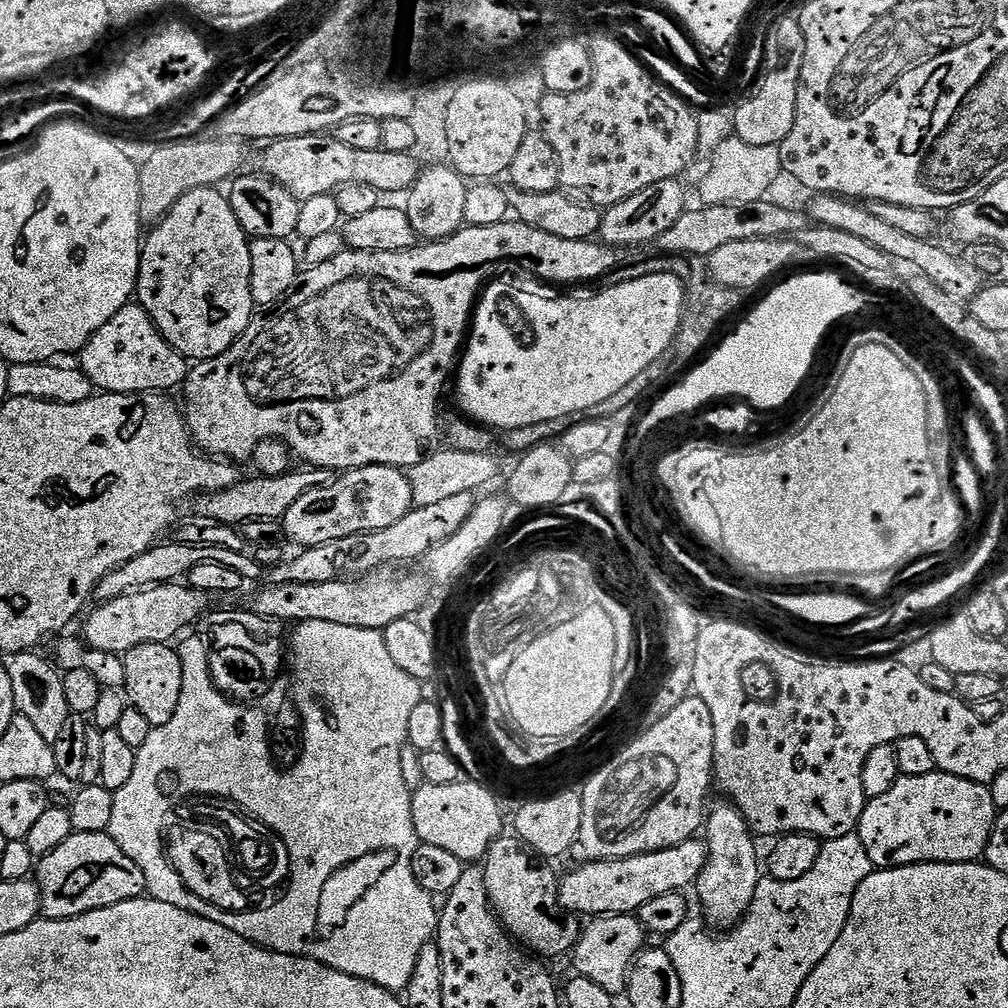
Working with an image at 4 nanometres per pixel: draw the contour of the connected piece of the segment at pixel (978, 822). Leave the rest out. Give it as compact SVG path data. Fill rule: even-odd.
M949 772L901 776L878 798L868 800L858 835L877 869L908 864L970 864L988 851L998 807L987 784L975 784Z

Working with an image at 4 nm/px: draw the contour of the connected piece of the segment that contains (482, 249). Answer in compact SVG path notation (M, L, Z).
M515 218L504 220L498 226L485 228L464 226L459 232L447 236L444 240L424 242L401 252L342 250L337 256L330 256L326 262L305 267L305 272L303 269L298 276L300 285L293 288L279 304L263 314L253 315L244 333L226 351L218 354L218 358L199 361L189 371L188 378L182 385L182 393L184 392L182 411L184 421L188 424L188 433L192 436L192 443L201 453L209 457L227 458L229 461L237 462L236 460L244 459L247 461L263 440L274 439L285 442L297 457L300 455L308 463L305 465L316 470L335 470L343 474L351 469L365 468L371 464L389 464L392 468L409 470L423 460L426 454L431 453L440 444L439 440L440 442L442 440L440 395L444 392L444 383L447 382L448 375L450 375L449 380L453 375L454 365L461 355L466 333L470 328L474 305L482 292L480 267L487 260L524 260L525 266L540 280L549 280L552 284L584 284L587 280L596 280L599 276L606 275L620 260L616 252L619 251L613 245L597 242L595 239L558 238L554 234L546 234L546 230L538 230Z

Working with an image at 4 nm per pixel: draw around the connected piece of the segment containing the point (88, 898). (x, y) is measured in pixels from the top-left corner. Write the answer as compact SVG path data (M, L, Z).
M73 831L72 837L62 842L58 850L54 850L39 861L34 879L40 885L40 910L43 919L46 920L69 920L99 908L114 906L123 900L141 899L146 892L146 878L142 870L138 870L138 866L134 866L134 862L130 862L130 858L122 854L118 842L114 842L107 832L86 834Z

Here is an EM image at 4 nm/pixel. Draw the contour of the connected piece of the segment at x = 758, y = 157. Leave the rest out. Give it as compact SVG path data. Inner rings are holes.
M735 136L726 139L712 158L710 174L698 187L699 200L705 207L731 204L734 201L754 202L765 199L767 192L783 175L779 145L750 146Z

